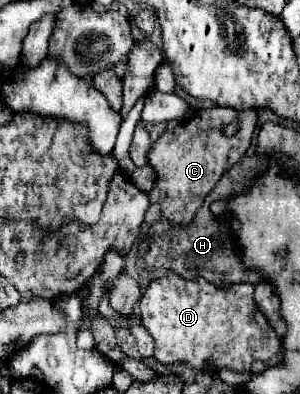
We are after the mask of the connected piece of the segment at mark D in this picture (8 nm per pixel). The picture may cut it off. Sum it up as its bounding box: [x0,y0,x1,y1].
[140,270,282,372]

